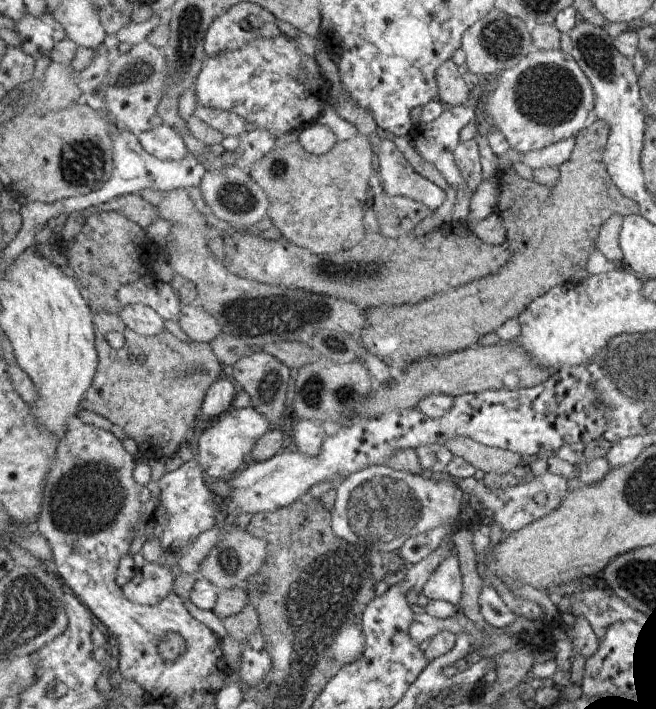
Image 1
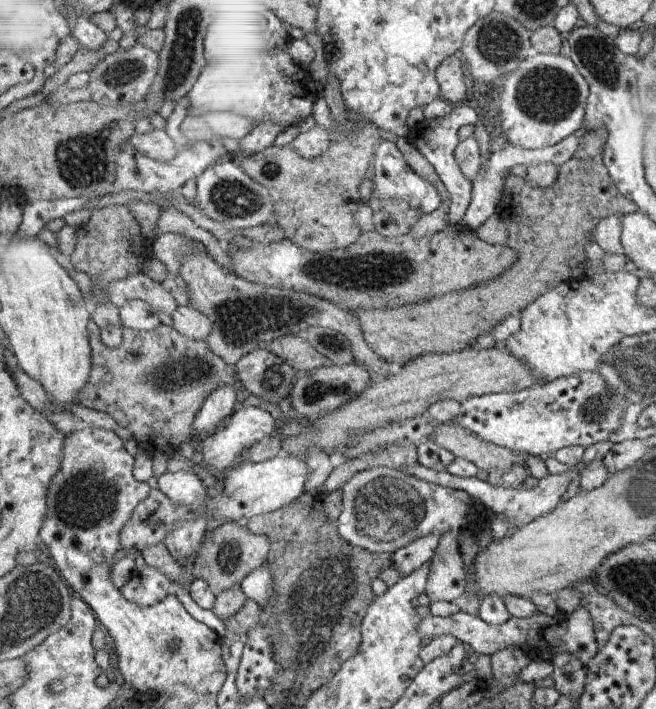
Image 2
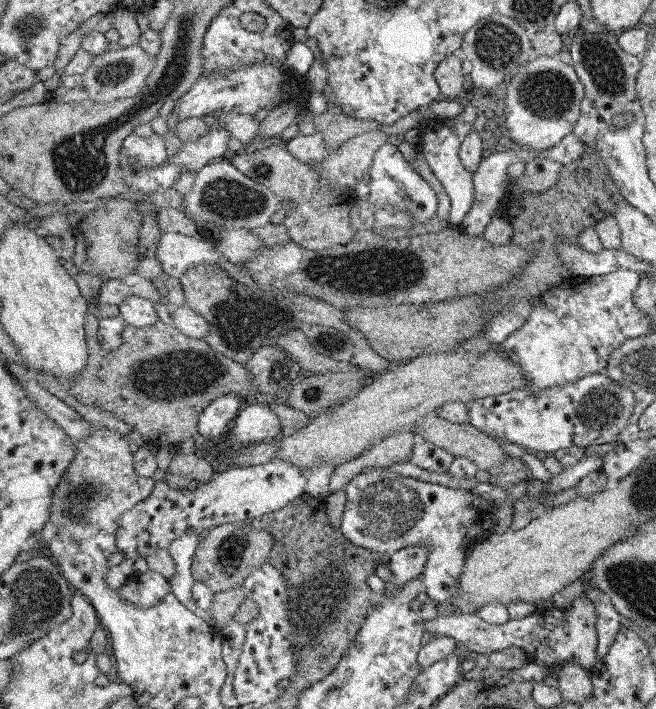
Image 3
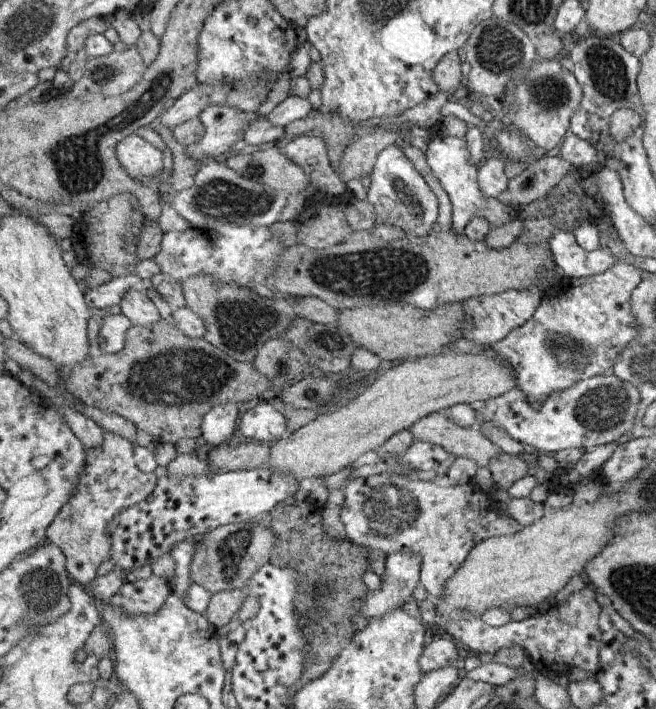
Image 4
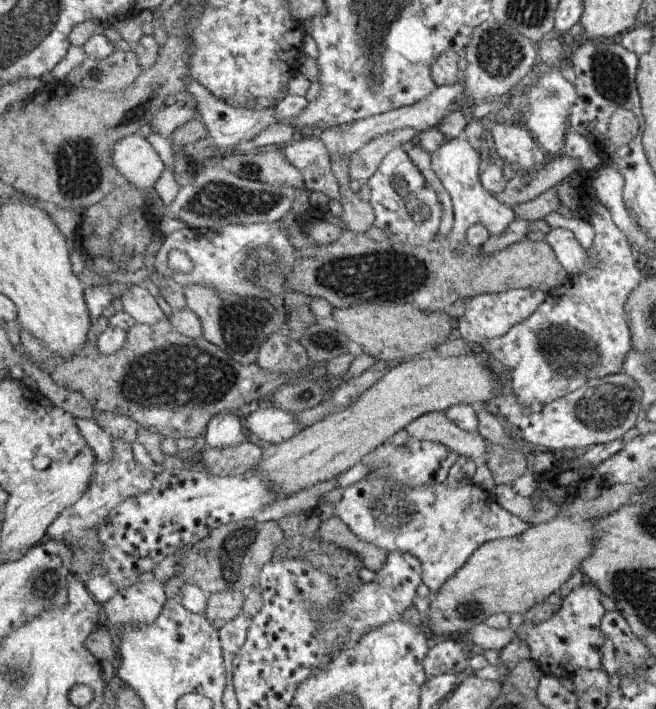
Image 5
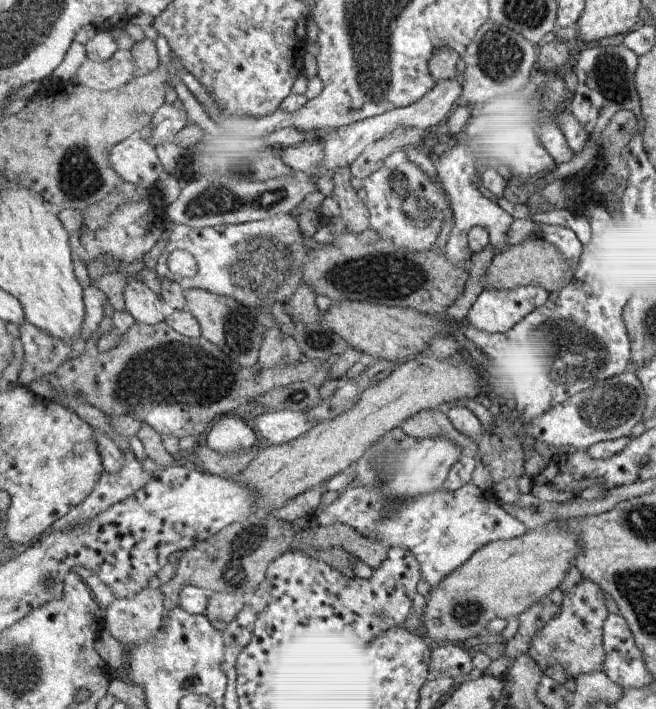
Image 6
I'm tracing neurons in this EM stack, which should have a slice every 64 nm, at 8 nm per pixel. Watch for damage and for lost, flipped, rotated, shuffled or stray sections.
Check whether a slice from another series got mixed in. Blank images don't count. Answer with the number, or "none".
none

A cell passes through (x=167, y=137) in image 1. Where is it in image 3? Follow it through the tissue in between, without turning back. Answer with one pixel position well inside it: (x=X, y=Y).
(x=151, y=152)

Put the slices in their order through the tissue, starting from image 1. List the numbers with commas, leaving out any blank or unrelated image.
1, 2, 3, 4, 5, 6

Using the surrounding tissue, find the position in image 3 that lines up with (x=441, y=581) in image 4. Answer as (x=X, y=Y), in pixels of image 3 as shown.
(x=441, y=581)

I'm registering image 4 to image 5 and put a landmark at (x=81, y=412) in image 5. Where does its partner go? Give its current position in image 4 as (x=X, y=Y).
(x=81, y=412)

